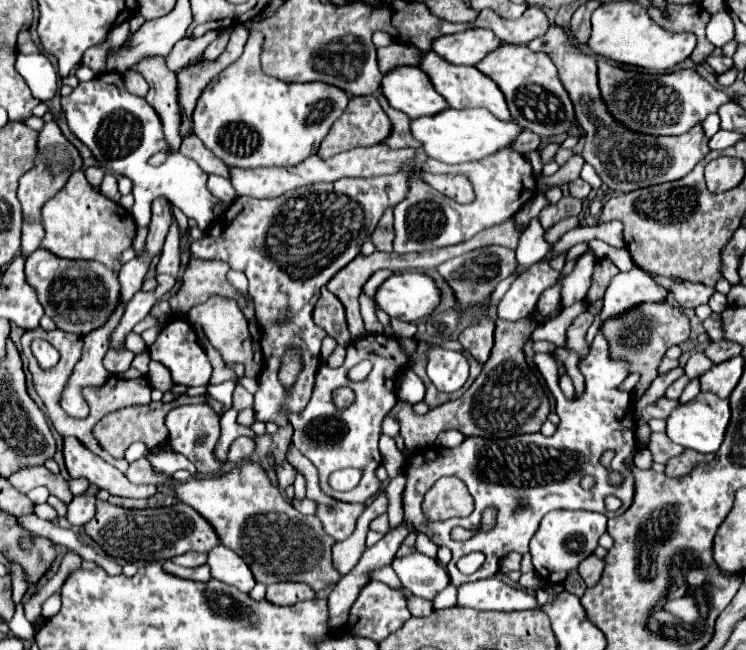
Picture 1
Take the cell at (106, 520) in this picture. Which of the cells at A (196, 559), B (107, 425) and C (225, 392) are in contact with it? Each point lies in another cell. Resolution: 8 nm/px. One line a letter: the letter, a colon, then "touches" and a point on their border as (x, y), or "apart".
A: touches (189, 551)
B: apart
C: apart

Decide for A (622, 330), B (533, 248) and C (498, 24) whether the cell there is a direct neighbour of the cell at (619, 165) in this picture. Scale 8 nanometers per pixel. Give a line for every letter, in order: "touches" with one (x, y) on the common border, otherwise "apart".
A: apart
B: apart
C: touches (539, 36)

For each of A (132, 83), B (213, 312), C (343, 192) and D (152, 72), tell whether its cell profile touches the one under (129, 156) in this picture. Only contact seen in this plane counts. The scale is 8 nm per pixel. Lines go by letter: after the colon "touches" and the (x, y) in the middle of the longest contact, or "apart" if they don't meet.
A: touches (128, 90)
B: apart
C: touches (209, 225)
D: touches (160, 121)

